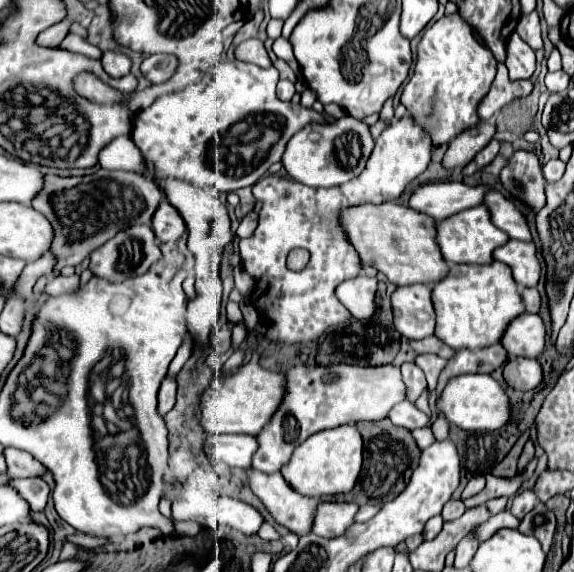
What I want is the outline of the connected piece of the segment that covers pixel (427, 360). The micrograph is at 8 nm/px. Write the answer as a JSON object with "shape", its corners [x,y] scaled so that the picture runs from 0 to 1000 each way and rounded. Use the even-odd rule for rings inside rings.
{"shape":[[[732,619],[732,622],[725,626],[725,636],[728,636],[728,640],[739,647],[739,654],[742,654],[746,682],[756,685],[756,682],[760,682],[763,657],[767,657],[767,650],[770,650],[774,640],[777,640],[777,629],[767,626],[767,622],[760,622],[760,619]]]}

